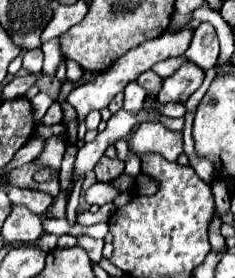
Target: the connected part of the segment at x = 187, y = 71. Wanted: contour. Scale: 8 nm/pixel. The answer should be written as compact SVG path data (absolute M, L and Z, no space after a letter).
M184 60L184 64L164 80L164 86L156 98L162 104L186 102L188 96L198 90L202 80L204 80L204 70L200 66L194 66L190 60Z

